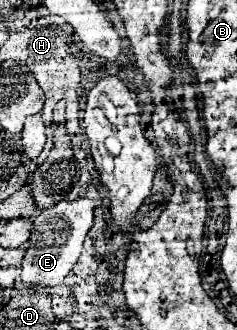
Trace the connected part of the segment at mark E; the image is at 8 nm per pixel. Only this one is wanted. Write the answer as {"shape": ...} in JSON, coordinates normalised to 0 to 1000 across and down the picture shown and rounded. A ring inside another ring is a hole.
{"shape":[[[321,600],[321,606],[262,606],[219,630],[169,636],[143,673],[143,697],[127,715],[127,752],[110,758],[93,794],[93,861],[101,867],[236,867],[253,861],[304,806],[321,800],[363,709],[397,679],[397,630],[405,612],[380,600]],[[287,703],[287,709],[262,709]],[[312,703],[312,709],[295,709]]]}

